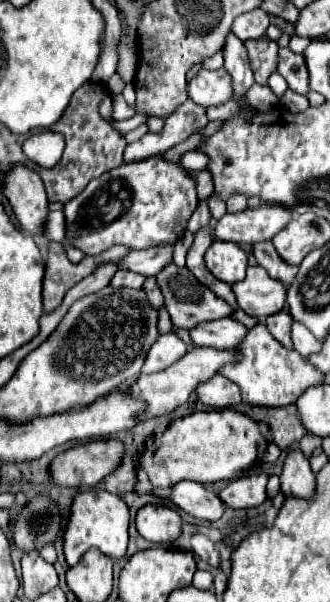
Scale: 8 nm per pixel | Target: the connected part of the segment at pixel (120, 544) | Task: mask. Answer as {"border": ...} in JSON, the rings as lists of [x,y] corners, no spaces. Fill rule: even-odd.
{"border":[[[92,488],[92,490],[80,492],[74,498],[70,522],[68,522],[68,528],[64,534],[66,562],[70,566],[76,566],[78,560],[90,548],[98,548],[102,554],[106,554],[112,560],[122,558],[128,548],[128,524],[130,524],[128,504],[120,496],[110,494],[108,490],[102,490],[102,488]]]}

